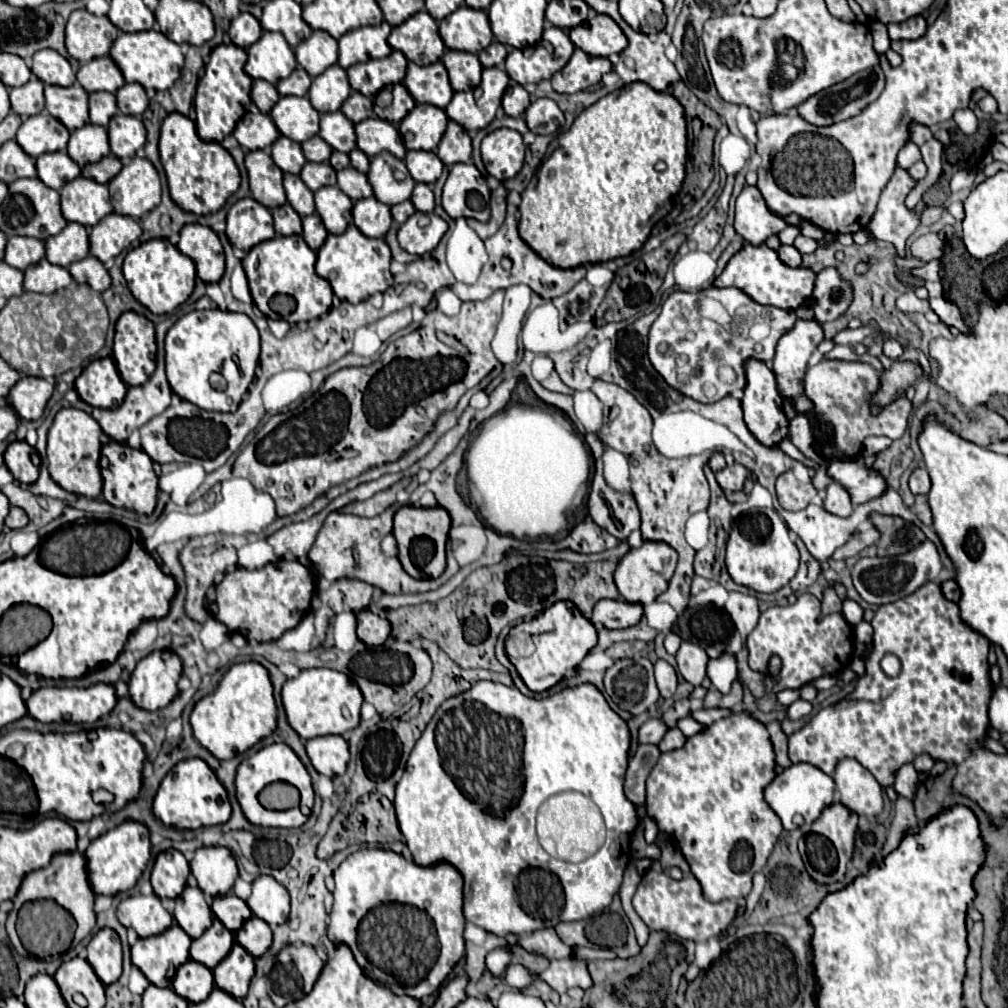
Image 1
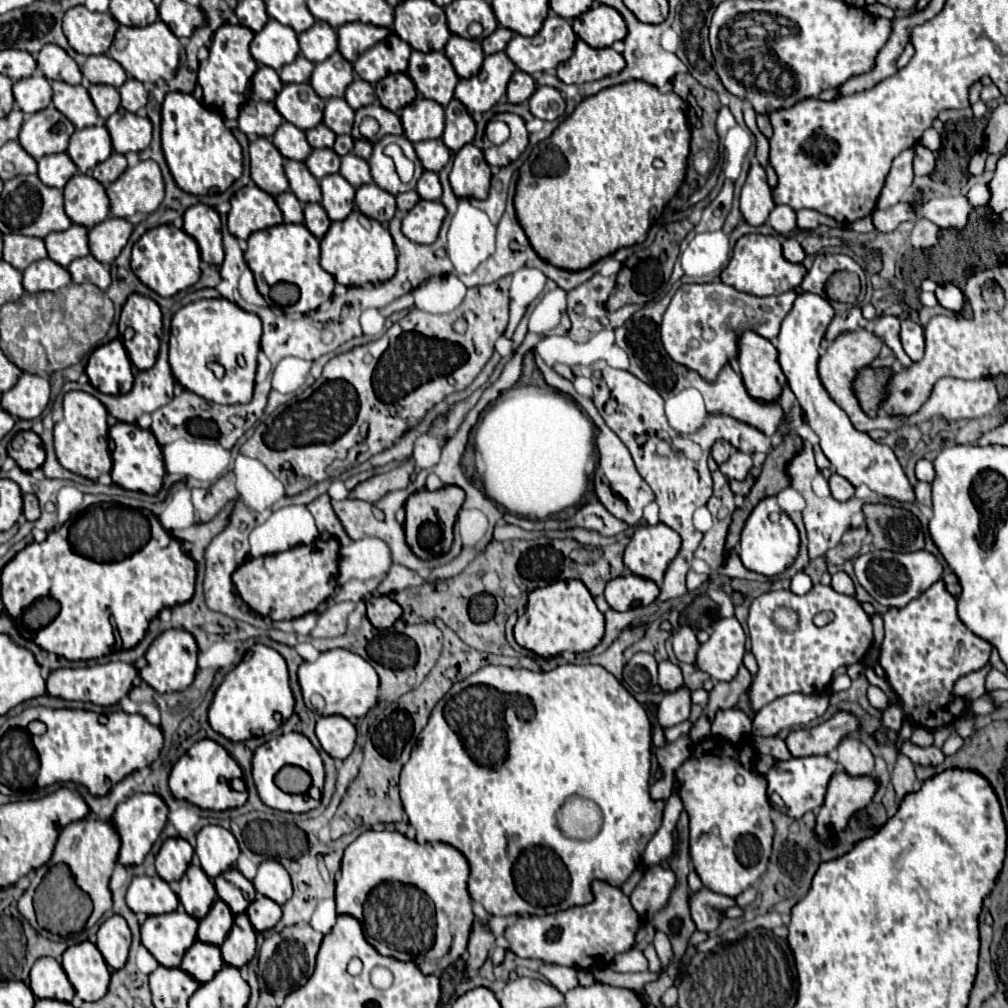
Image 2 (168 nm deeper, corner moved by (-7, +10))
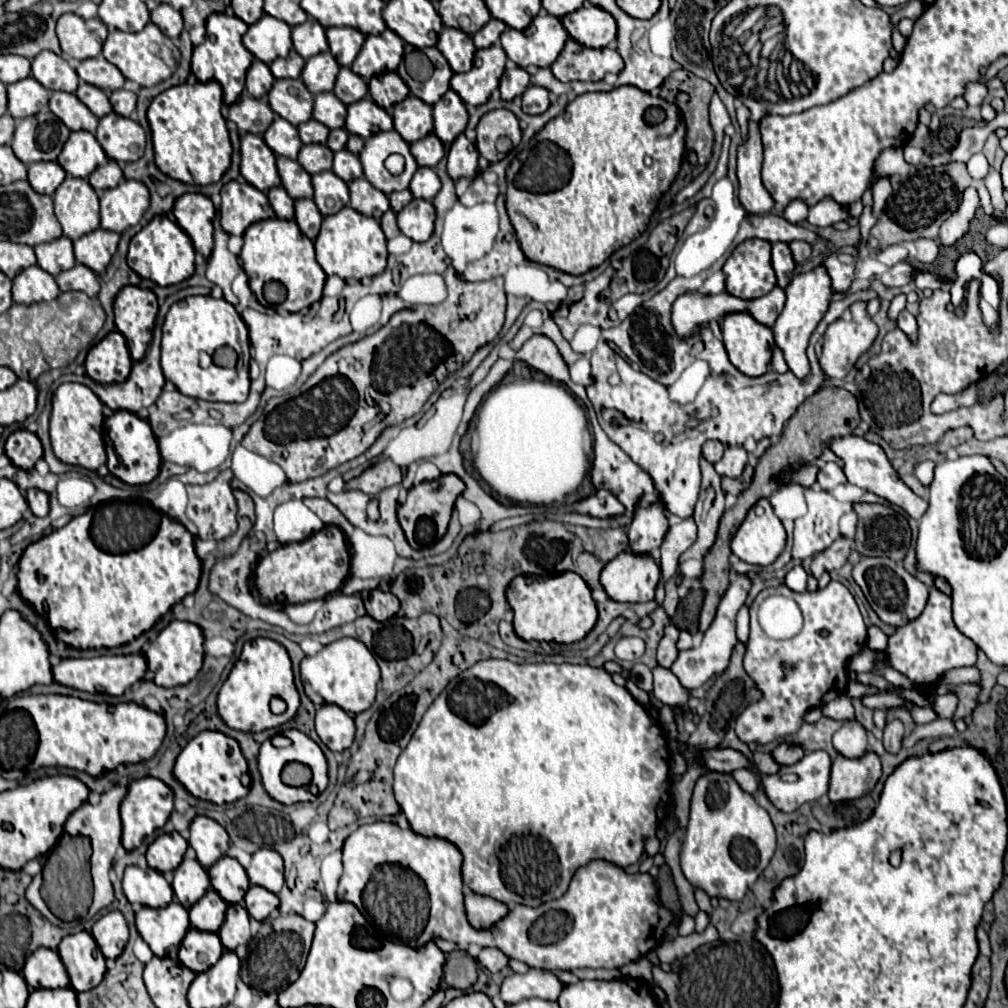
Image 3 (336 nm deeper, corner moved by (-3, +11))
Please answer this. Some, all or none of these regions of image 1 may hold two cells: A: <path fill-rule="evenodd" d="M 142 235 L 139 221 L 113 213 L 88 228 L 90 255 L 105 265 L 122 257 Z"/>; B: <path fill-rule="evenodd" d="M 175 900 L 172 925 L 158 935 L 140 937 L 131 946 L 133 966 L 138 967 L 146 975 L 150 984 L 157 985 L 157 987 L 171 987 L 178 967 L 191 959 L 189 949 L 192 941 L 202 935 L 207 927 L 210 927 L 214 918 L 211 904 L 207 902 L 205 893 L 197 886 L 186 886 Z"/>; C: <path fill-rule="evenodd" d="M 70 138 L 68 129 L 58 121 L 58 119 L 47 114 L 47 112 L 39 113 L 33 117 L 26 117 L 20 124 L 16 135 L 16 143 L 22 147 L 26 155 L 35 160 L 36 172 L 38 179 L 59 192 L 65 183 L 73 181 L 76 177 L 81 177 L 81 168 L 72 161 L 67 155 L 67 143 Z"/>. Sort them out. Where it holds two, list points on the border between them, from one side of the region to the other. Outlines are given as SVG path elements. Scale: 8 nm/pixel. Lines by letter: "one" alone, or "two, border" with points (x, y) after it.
A: one
B: two, border (174, 921), (183, 930), (193, 939)
C: two, border (66, 152), (44, 153), (35, 160)

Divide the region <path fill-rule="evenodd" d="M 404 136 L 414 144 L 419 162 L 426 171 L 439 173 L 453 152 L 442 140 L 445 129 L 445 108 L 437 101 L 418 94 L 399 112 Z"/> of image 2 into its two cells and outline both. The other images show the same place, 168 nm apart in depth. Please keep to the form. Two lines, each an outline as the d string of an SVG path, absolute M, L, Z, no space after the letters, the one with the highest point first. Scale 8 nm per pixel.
M418 94L414 101L399 112L404 136L412 144L418 141L440 139L445 129L445 108L437 101Z
M442 138L418 141L414 144L414 149L424 170L435 173L439 173L448 164L453 153Z

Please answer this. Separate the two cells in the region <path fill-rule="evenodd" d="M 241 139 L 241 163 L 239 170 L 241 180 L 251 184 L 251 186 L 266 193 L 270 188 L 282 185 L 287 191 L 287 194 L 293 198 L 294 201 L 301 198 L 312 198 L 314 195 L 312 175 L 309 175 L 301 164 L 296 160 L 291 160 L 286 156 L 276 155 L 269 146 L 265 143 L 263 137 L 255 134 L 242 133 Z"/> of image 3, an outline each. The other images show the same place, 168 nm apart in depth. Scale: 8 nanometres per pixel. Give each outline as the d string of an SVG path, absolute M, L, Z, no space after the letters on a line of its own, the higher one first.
M242 133L240 139L241 180L264 193L270 188L280 186L276 154L267 146L265 139L250 133Z
M276 155L276 166L282 187L294 201L301 198L313 199L312 175L309 175L299 162Z

